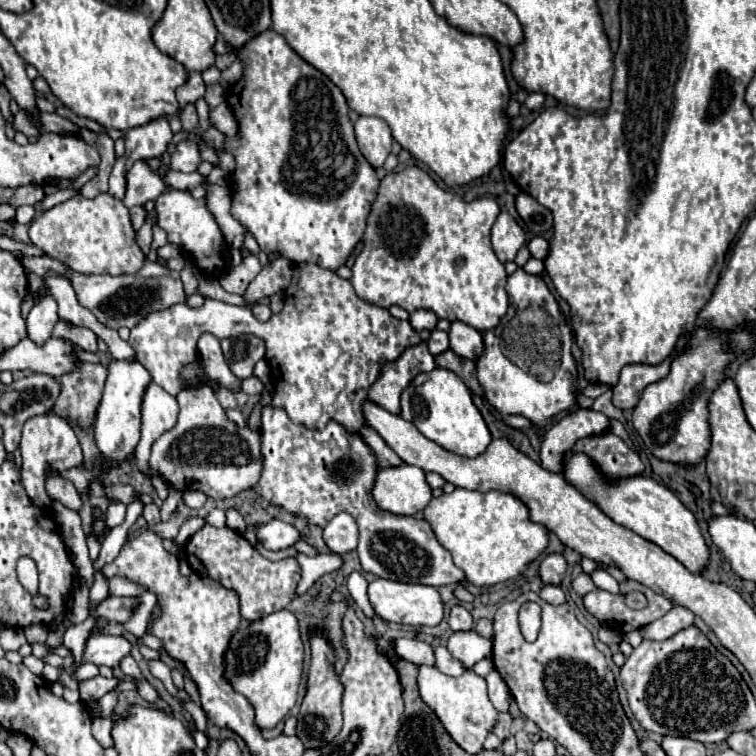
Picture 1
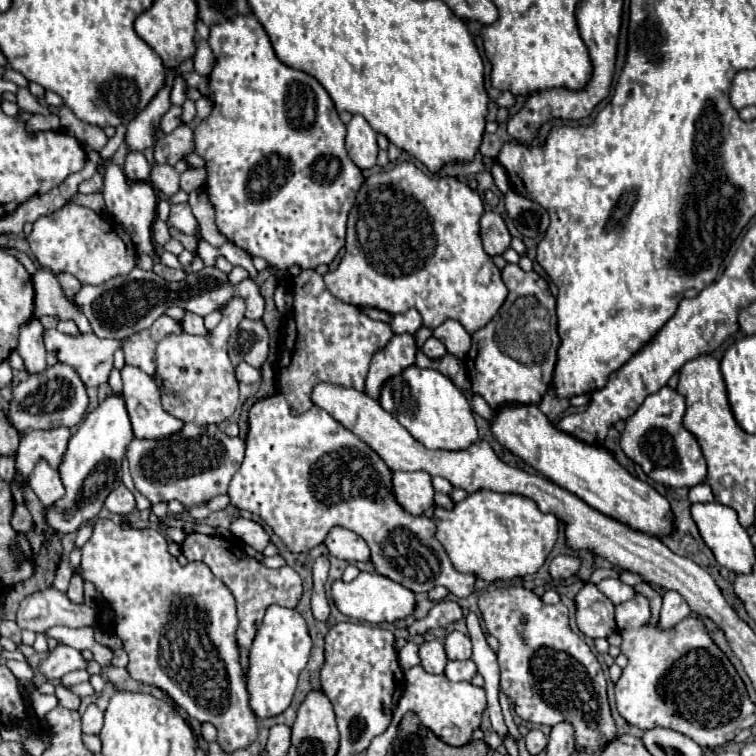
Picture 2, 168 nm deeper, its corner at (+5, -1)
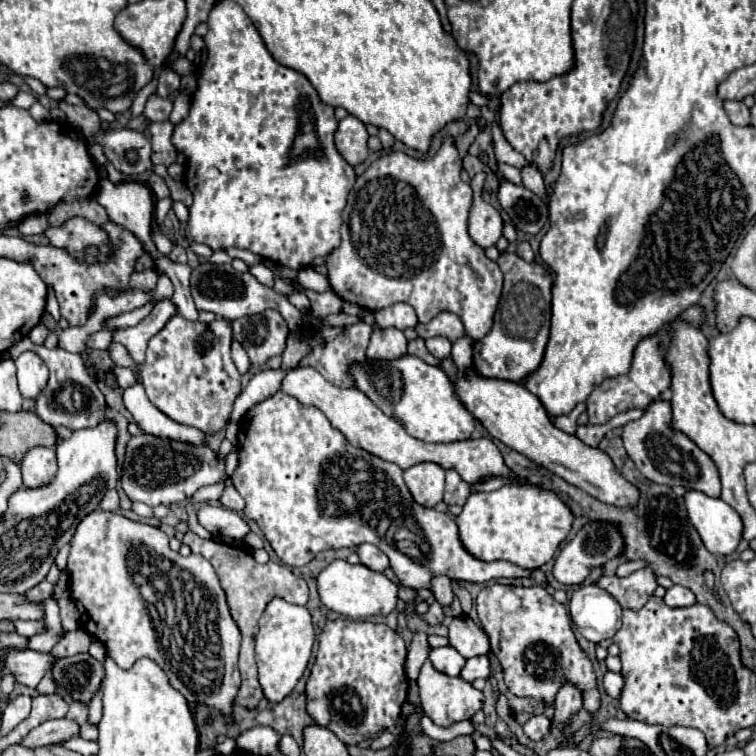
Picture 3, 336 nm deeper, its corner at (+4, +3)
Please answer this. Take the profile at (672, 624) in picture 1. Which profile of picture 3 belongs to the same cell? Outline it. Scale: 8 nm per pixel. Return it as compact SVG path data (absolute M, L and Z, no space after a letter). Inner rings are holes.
M672 586L672 588L666 590L664 602L670 608L684 608L684 606L692 606L696 602L696 598L694 598L694 594L688 588L684 588L684 586Z

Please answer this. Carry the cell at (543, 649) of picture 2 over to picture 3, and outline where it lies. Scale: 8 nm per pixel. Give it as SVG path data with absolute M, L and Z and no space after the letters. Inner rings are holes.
M495 583L480 590L476 608L482 628L490 638L490 648L494 654L498 652L498 662L504 668L504 684L512 694L530 696L544 706L552 706L558 688L562 688L562 684L574 684L582 688L584 710L592 714L600 710L602 700L592 660L580 648L572 632L568 610L544 588Z

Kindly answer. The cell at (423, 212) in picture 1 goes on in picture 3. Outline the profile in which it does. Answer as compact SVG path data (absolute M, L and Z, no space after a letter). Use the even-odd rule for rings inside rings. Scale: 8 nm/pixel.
M446 140L442 144L442 148L436 152L436 156L428 158L428 160L414 160L414 158L402 154L402 152L392 152L392 154L382 156L376 162L372 162L368 166L368 170L362 176L356 178L356 184L348 194L348 204L346 204L344 214L342 214L342 244L326 260L330 288L342 300L356 302L362 308L372 310L372 312L380 310L380 308L386 308L386 306L394 306L398 302L406 302L416 310L416 316L422 324L428 324L434 316L438 316L438 312L452 312L452 314L460 316L460 320L466 328L466 334L472 340L482 338L492 328L492 318L494 318L494 312L496 312L496 306L498 306L498 300L500 300L500 294L502 294L502 272L500 272L496 262L486 258L484 250L468 234L468 212L472 208L472 188L470 188L470 184L460 180L460 172L462 172L462 160L458 156L456 146L450 140Z

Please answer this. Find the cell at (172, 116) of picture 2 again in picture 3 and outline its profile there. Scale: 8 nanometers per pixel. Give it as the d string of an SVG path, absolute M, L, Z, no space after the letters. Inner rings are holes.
M152 94L146 102L146 110L144 110L144 116L150 120L150 122L162 122L162 120L168 120L172 112L172 102L166 100L166 98L160 98L156 94Z

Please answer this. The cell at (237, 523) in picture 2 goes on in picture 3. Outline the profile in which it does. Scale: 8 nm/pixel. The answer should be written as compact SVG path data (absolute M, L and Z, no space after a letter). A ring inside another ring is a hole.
M204 504L198 510L198 520L214 536L226 536L226 538L242 540L244 536L250 534L250 528L244 522L244 518L240 518L236 512L222 508L222 506Z

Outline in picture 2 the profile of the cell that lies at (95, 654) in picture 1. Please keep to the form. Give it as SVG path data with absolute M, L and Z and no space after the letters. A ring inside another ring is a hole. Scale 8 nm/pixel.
M59 644L55 650L49 652L45 660L41 660L41 664L37 666L37 674L49 682L55 682L55 680L59 682L65 672L73 672L85 666L87 666L87 660L81 656L81 652Z

